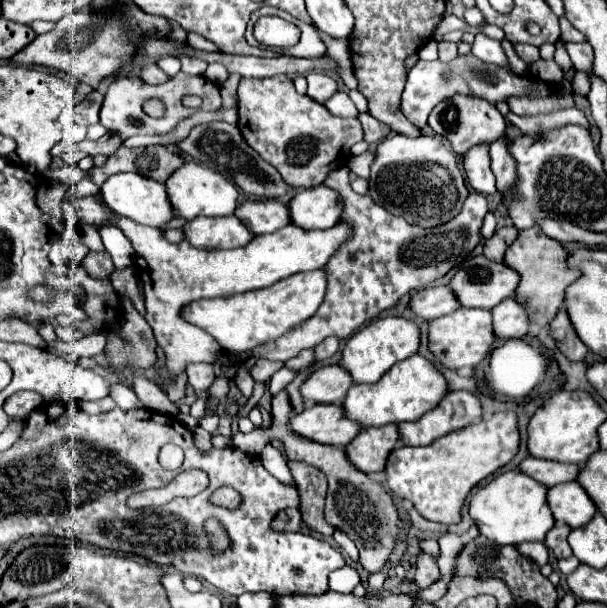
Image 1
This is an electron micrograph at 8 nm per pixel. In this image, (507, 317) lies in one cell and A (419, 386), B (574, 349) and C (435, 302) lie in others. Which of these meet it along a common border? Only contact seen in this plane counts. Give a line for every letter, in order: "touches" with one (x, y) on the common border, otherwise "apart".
A: apart
B: apart
C: apart

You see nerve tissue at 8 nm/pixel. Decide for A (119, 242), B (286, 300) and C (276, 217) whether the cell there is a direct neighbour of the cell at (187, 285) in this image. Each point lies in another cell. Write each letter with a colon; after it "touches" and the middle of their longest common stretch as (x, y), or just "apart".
A: touches (124, 235)
B: touches (230, 296)
C: touches (274, 231)

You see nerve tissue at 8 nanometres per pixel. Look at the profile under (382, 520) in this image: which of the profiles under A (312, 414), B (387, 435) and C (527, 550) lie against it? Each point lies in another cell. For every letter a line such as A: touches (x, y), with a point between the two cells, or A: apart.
A: touches (308, 437)
B: touches (353, 463)
C: apart

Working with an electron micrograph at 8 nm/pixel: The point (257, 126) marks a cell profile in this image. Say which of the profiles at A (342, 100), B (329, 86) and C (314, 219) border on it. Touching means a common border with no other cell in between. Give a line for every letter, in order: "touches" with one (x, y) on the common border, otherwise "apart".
A: touches (336, 115)
B: touches (314, 98)
C: touches (310, 187)

